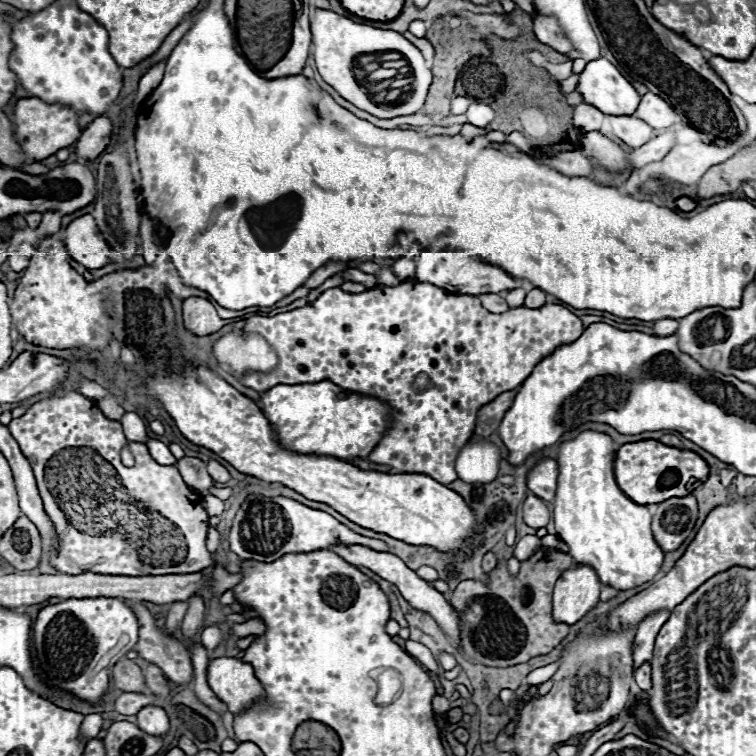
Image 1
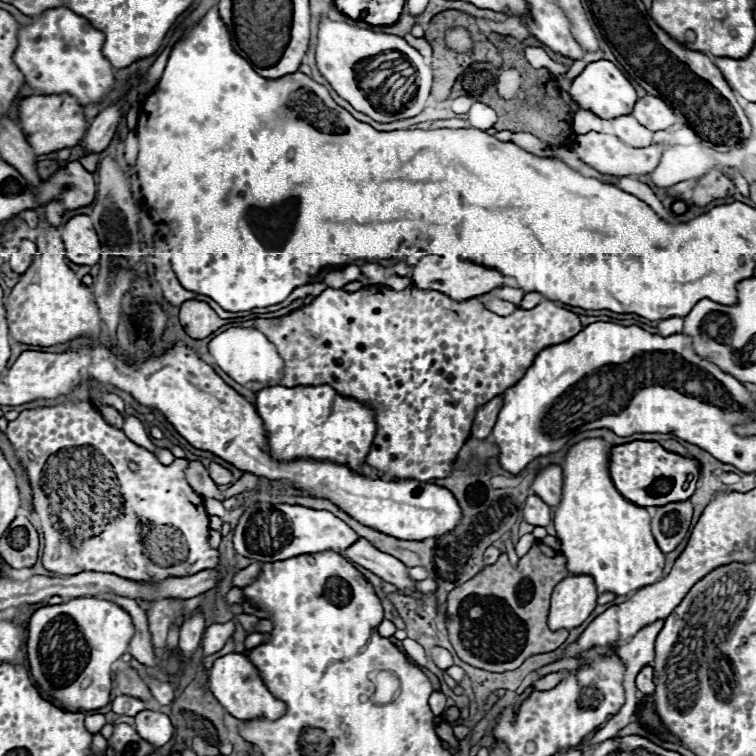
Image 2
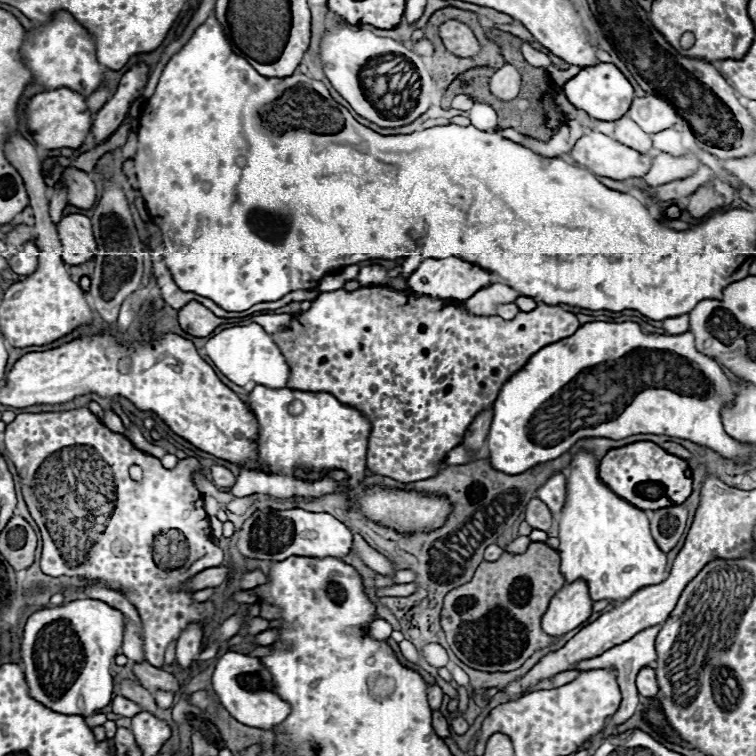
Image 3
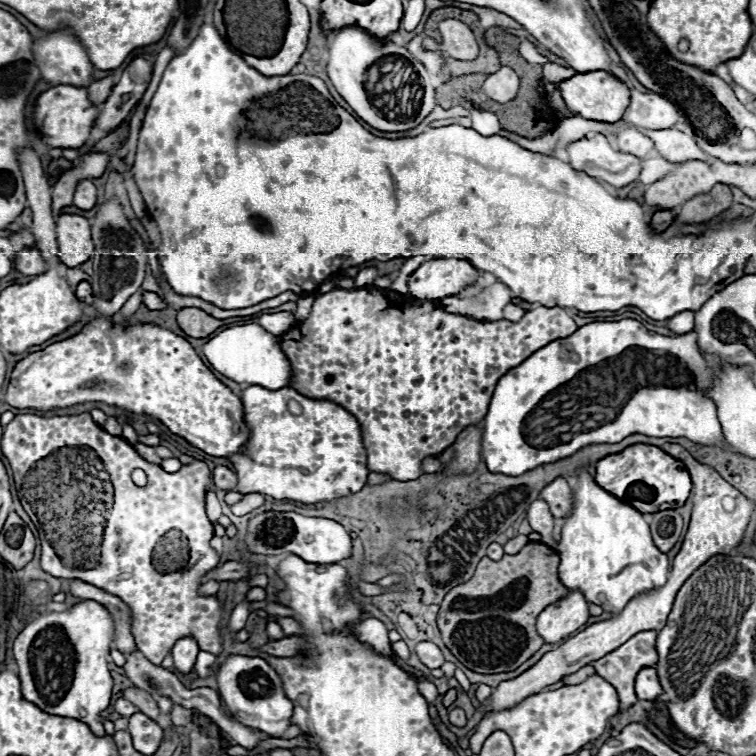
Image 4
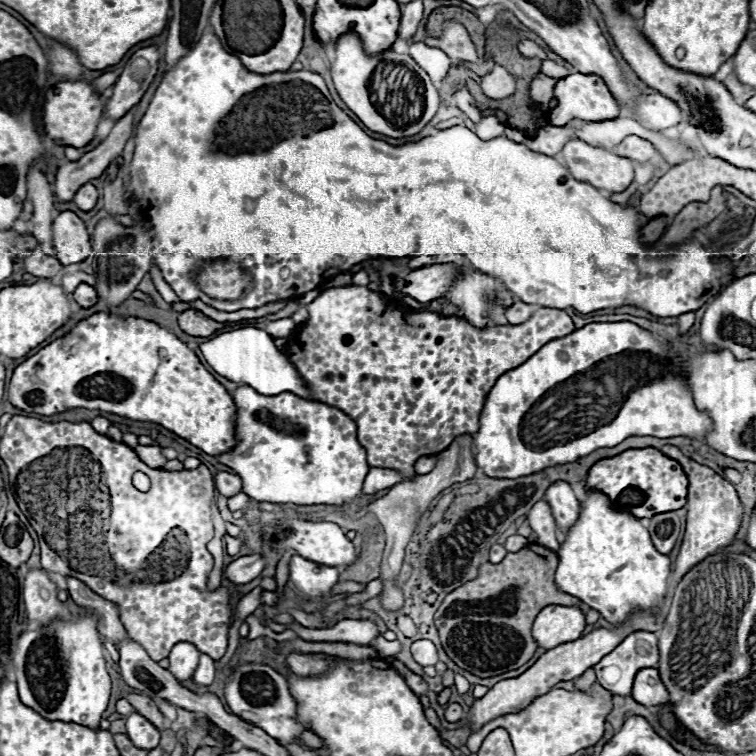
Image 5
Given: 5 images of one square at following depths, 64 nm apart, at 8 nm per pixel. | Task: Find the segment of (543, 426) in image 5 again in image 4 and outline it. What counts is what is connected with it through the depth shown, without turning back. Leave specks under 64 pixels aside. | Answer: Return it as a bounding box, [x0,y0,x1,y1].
[482,320,724,476]

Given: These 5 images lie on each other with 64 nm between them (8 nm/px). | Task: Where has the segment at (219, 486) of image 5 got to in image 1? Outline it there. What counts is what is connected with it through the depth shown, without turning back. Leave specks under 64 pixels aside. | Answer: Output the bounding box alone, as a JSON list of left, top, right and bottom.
[206,460,230,482]

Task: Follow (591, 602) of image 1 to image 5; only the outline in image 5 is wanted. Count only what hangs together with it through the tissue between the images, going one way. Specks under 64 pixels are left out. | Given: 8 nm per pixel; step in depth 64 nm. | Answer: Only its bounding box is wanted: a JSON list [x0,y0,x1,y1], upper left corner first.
[532,604,586,650]

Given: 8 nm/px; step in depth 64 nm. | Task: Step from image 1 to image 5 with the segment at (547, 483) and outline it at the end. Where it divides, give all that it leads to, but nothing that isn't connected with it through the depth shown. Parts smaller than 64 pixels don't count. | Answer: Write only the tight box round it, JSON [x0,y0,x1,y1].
[544,480,580,528]

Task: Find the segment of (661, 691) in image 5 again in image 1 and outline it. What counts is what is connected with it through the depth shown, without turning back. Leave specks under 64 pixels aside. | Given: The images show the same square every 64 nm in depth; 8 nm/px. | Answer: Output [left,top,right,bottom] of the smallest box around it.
[634,662,652,690]

